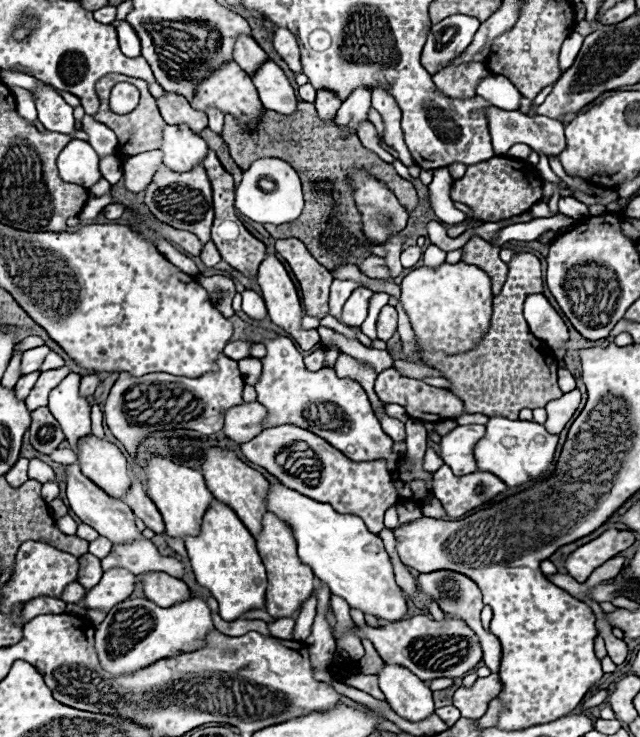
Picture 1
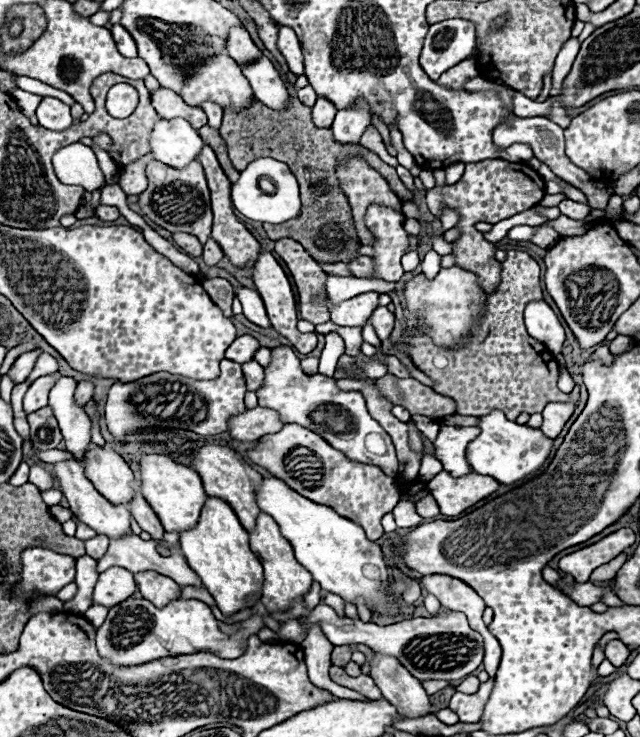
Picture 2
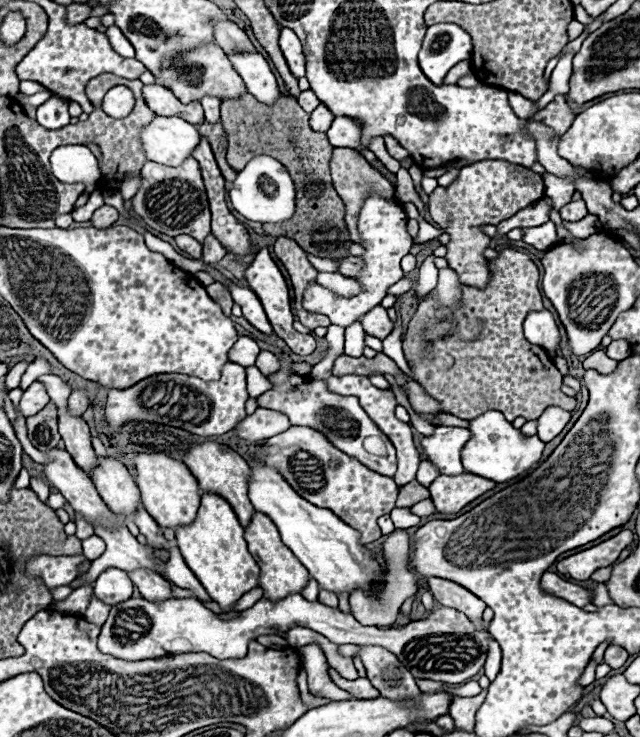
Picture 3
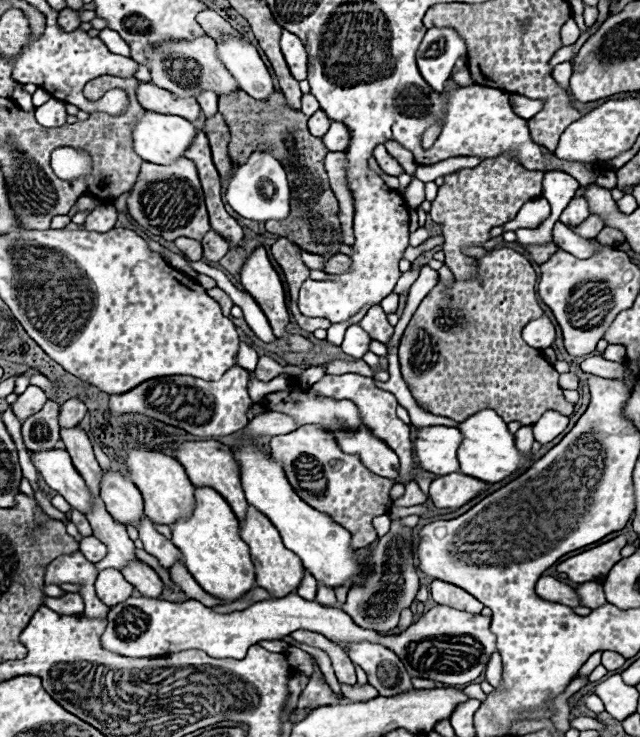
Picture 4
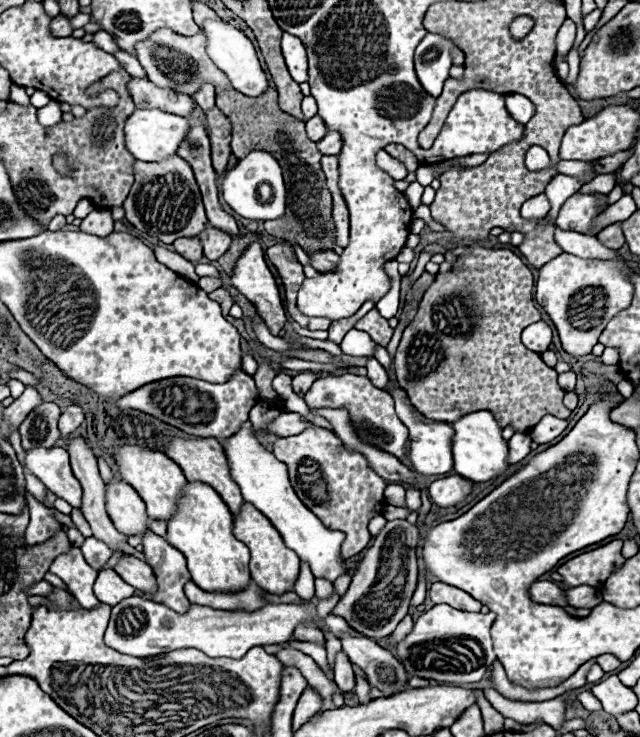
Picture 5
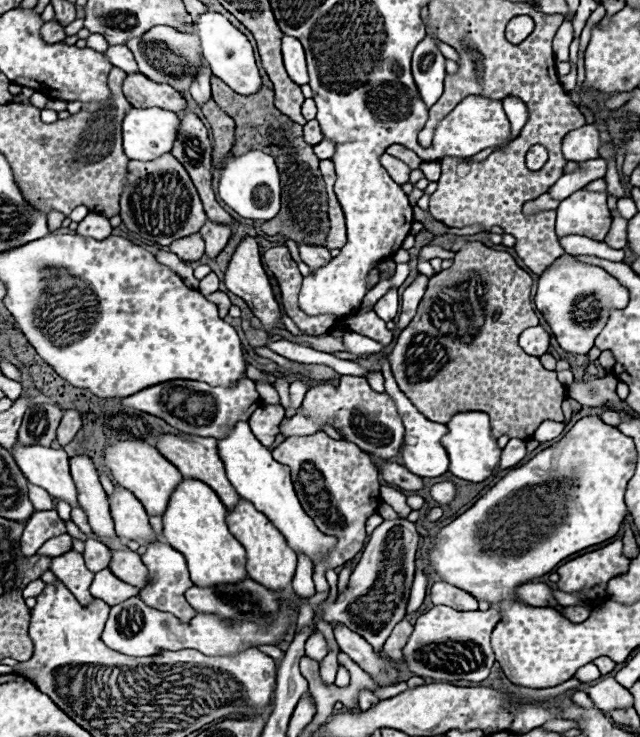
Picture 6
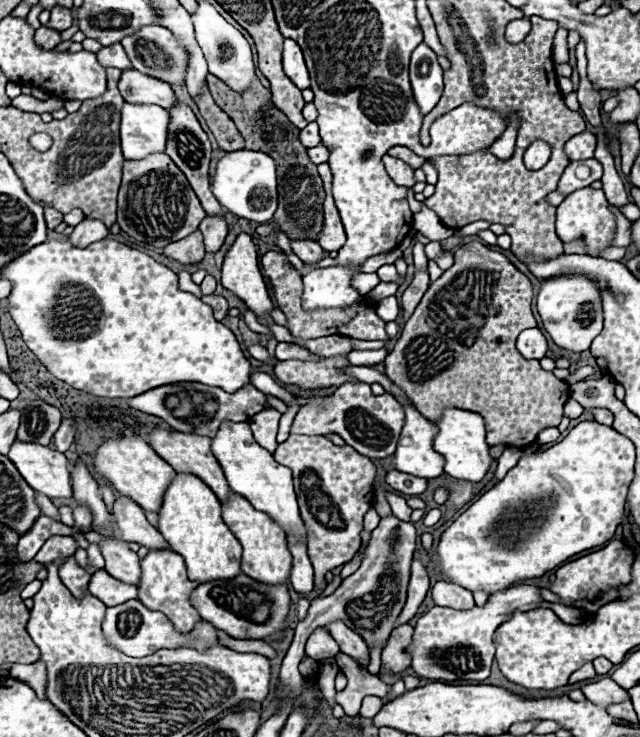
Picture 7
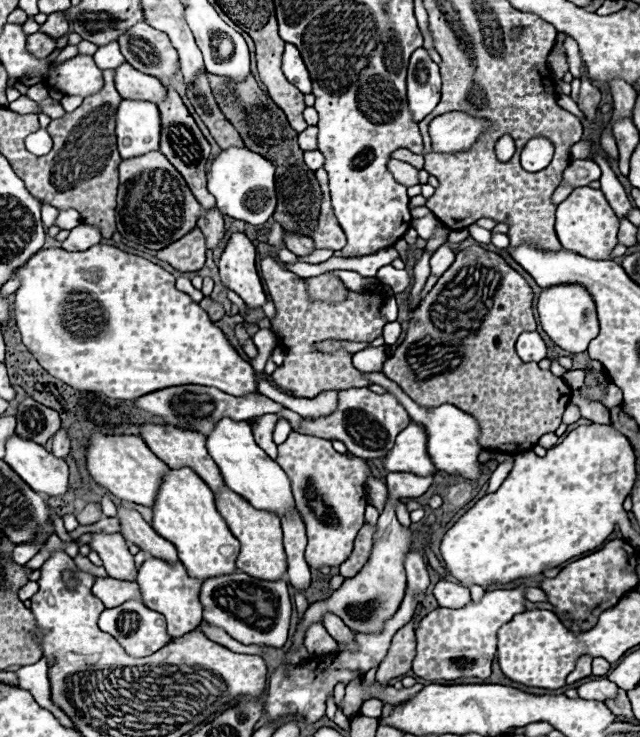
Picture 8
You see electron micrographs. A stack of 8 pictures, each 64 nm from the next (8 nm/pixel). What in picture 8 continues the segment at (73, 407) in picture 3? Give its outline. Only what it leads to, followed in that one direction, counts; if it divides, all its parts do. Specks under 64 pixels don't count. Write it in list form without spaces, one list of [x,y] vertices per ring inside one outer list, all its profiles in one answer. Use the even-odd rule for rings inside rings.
[[[58,430],[56,436],[54,436],[54,448],[52,448],[52,454],[58,456],[58,458],[66,458],[70,452],[70,438],[64,430]]]

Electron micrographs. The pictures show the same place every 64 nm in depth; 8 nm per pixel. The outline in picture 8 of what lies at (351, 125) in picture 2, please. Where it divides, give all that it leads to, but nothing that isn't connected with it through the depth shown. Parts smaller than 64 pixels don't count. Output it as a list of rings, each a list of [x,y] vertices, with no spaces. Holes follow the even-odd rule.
[[[310,150],[310,152],[304,152],[304,162],[306,162],[306,166],[308,166],[312,172],[316,172],[318,168],[322,168],[324,156],[322,156],[322,152],[318,152],[318,150]]]

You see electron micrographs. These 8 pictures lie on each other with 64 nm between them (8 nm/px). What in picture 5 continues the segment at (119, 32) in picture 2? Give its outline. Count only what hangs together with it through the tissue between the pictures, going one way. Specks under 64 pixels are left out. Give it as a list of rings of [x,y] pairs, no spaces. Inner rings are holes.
[[[100,30],[100,32],[94,32],[94,38],[92,38],[92,42],[98,46],[98,48],[102,48],[102,50],[106,50],[106,52],[114,52],[114,50],[118,50],[118,44],[112,40],[112,36],[108,34],[108,32],[104,32],[104,30]]]

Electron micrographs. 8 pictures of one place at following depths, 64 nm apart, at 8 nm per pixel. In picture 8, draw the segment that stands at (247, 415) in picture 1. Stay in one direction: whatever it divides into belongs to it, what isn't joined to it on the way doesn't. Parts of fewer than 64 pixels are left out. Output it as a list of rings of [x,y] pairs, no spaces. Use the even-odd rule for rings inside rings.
[[[348,388],[338,396],[338,408],[334,414],[318,420],[302,420],[302,428],[298,432],[314,434],[316,438],[340,440],[346,444],[348,452],[358,458],[382,458],[394,446],[396,434],[400,434],[410,424],[410,416],[404,406],[392,394],[374,394],[368,388]]]

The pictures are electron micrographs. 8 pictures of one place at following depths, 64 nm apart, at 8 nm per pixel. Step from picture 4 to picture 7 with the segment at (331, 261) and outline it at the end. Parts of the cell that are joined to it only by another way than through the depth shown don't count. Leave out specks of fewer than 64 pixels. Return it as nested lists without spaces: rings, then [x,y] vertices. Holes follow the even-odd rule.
[[[290,240],[290,246],[292,246],[292,252],[302,260],[302,262],[308,262],[308,264],[316,264],[322,260],[322,248],[318,246],[318,242],[306,242],[306,240]]]

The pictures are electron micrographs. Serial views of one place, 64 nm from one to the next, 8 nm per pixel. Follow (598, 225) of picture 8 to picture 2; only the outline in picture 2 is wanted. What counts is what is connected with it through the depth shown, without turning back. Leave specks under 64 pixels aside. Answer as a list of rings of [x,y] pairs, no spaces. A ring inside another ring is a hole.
[[[562,200],[558,204],[560,212],[572,220],[584,220],[588,214],[590,214],[590,208],[588,204],[582,204],[582,202],[572,202],[572,200]]]

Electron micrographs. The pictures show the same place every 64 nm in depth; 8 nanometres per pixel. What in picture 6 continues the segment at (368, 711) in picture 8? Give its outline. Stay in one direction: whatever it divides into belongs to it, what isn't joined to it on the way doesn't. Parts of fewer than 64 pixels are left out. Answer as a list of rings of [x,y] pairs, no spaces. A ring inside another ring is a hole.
[[[362,690],[359,696],[359,709],[361,711],[366,711],[374,707],[379,701],[379,698],[377,698],[374,693]]]

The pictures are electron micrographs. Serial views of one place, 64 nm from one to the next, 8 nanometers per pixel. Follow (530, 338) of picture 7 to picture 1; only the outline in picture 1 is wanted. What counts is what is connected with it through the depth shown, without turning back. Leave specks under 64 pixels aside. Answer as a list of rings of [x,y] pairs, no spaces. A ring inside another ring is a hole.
[[[532,294],[524,302],[524,318],[530,326],[530,332],[546,342],[552,350],[562,346],[568,340],[568,328],[560,314],[550,306],[542,294]]]

